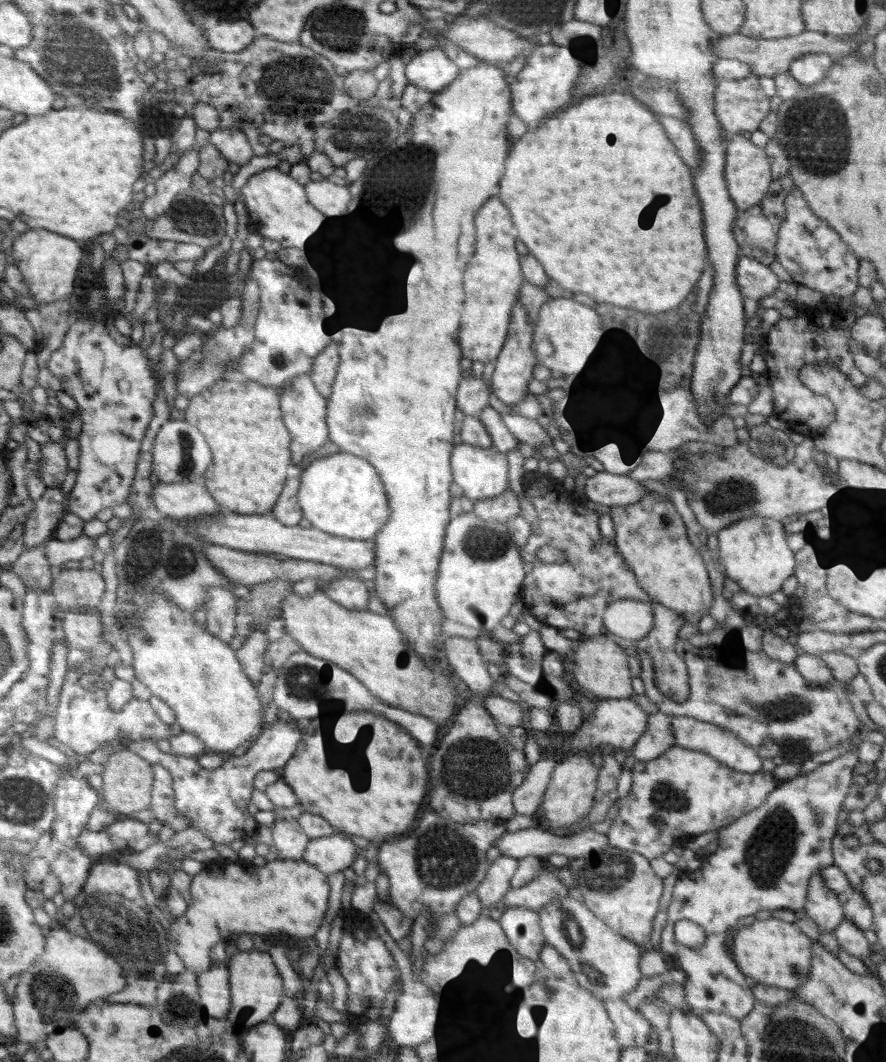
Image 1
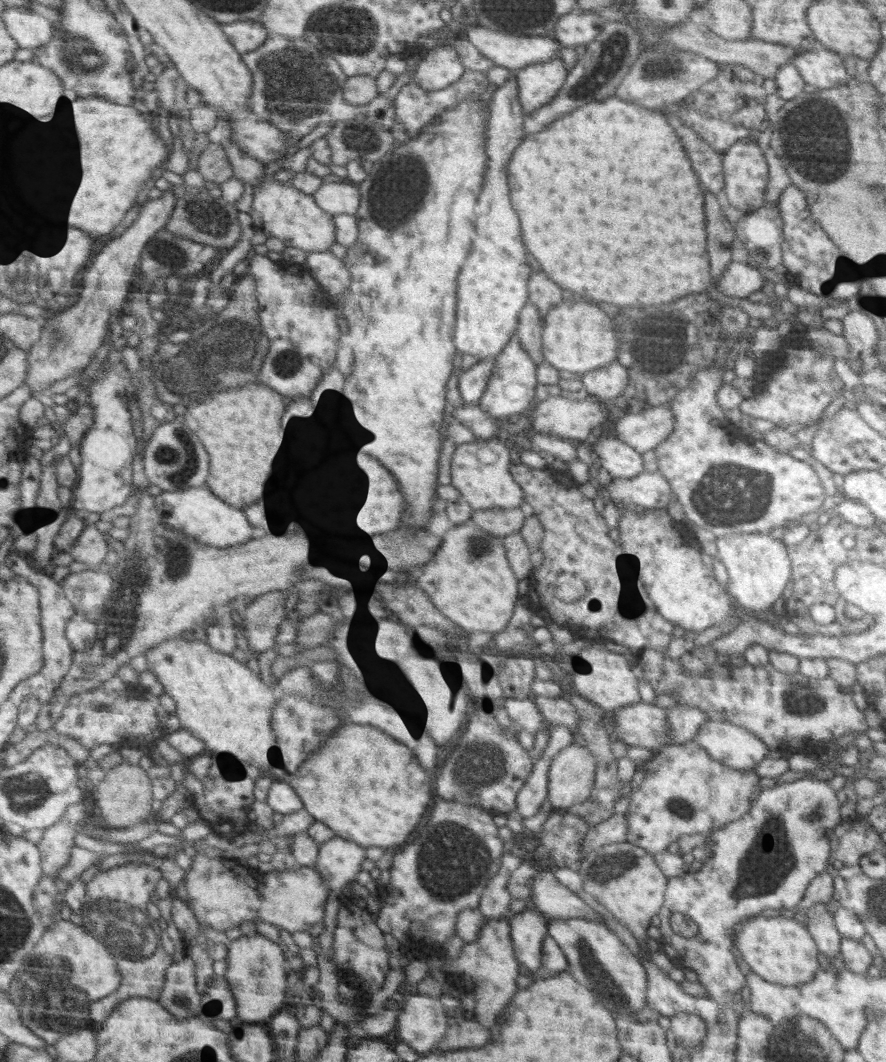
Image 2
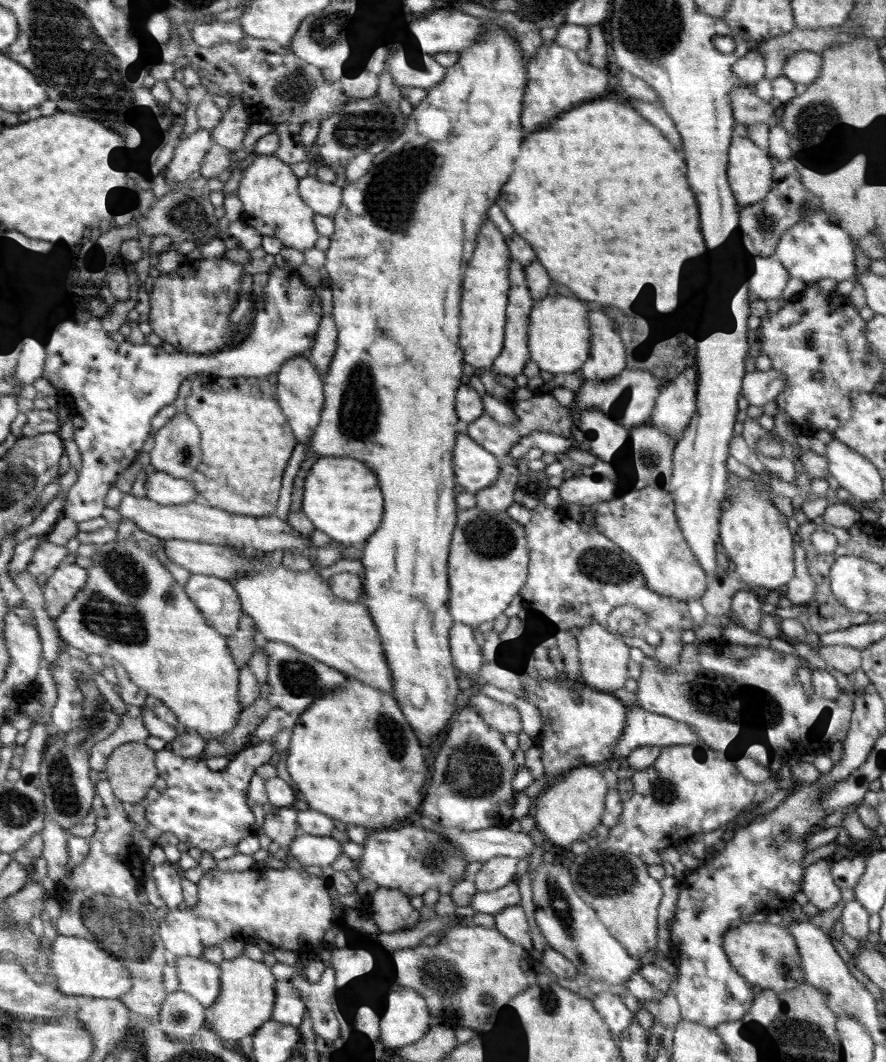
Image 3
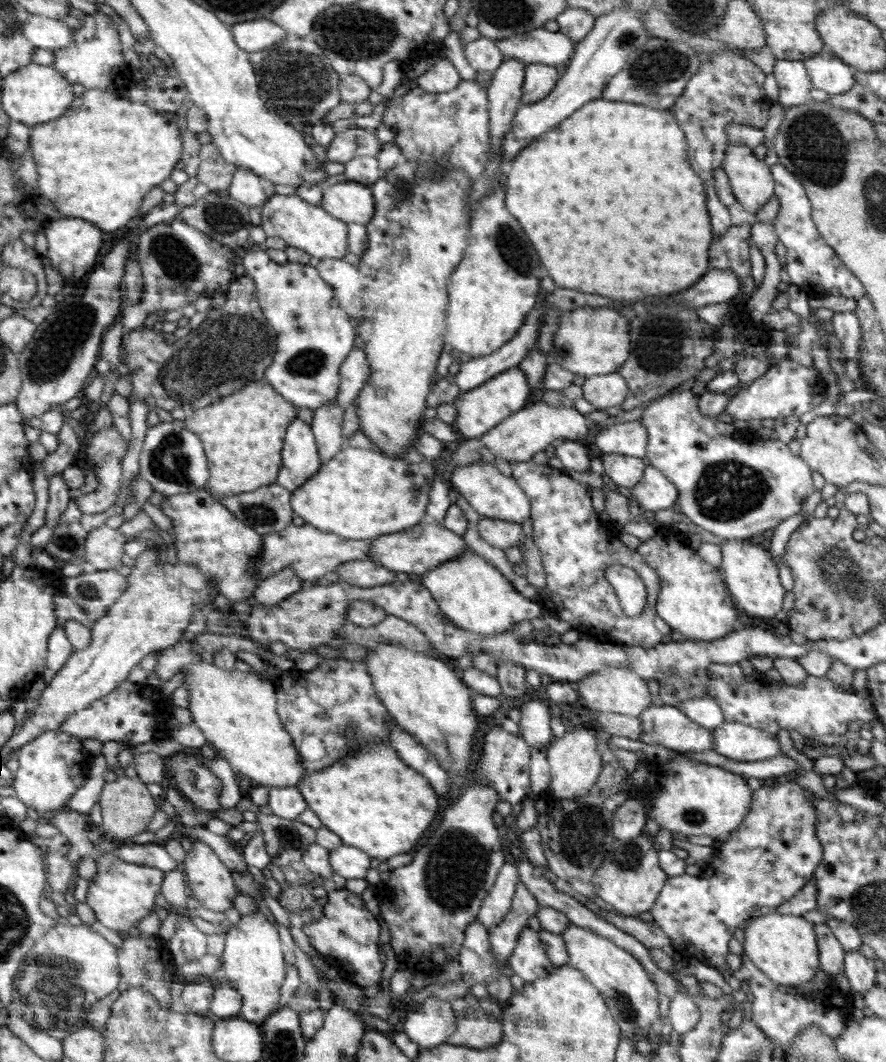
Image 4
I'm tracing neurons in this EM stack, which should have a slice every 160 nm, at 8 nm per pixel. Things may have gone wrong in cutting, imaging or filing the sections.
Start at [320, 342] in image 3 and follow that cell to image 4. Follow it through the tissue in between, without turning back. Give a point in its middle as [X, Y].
[327, 423]

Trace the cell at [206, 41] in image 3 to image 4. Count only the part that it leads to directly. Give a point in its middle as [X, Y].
[254, 36]

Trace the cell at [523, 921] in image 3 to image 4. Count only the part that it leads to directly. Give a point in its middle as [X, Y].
[529, 961]

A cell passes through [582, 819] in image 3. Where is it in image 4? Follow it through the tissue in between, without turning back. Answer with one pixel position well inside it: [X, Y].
[574, 764]

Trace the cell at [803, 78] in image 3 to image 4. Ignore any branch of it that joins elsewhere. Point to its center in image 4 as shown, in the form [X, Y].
[827, 72]

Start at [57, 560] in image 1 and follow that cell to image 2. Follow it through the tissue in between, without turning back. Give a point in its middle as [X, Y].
[92, 549]

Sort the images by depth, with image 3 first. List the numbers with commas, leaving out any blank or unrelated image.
3, 1, 2, 4

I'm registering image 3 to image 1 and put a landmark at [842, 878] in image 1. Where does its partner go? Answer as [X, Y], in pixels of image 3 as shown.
[842, 878]

